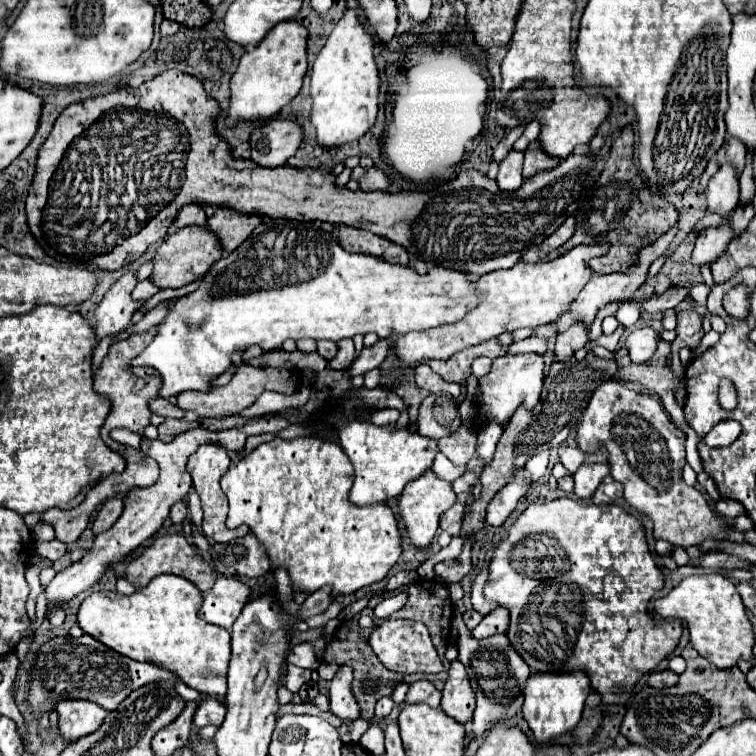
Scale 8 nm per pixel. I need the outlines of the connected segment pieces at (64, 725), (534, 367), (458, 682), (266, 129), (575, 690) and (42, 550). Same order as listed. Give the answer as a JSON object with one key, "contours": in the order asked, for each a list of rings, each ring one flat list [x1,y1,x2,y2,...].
{"contours":[[[62,700,56,704,58,728,62,738,74,742,86,734,92,734,106,718,106,710,86,700]],[[516,354,516,356,502,356,496,358,492,364,490,374,480,378,480,390,482,390,482,400,478,400,478,418,484,418,486,414,492,416,494,422,506,426,512,412,518,406,526,406,532,410,542,392,542,382,544,382,544,360,540,354]],[[454,660,450,664,448,680,442,690,442,710,454,720,458,720,460,724,466,724,468,720,472,720,474,704,476,704,476,698,470,688,466,670,458,660]],[[268,120,250,134,252,160,266,168,282,166,296,154,302,136,302,126,294,120]],[[532,672,524,686,524,718,530,724,530,730,536,738,536,742,548,742,552,738,558,738,560,734,572,730,582,714,584,700,590,694,590,680,586,672,546,672,538,674]],[[50,540,50,542,38,544,36,550,38,550,38,554,40,554,42,558,48,558,48,560,56,562,58,558,62,558,62,556,66,554,66,544,62,544,62,542,58,542,58,540]]]}

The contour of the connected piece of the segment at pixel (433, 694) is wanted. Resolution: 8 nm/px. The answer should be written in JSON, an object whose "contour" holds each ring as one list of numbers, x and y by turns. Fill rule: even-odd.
{"contour":[[418,680,418,682,410,684,410,690,408,690,406,700,404,700,404,704,420,704,420,702,424,702,432,708,440,706,440,692,428,680]]}

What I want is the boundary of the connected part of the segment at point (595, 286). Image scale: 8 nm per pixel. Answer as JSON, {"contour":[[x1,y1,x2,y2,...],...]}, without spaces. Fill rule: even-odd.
{"contour":[[674,224,674,226,672,226,664,236,660,236,660,240,656,240,654,244,650,244,648,248,642,248,642,250,640,250,640,256,638,256,638,262,632,266,632,270,628,270,628,272,616,272,616,274,604,274,604,276,602,276,602,274,594,274,594,276,590,278,590,282,584,286,584,290,580,292,580,296,576,298,576,302,572,304,572,308,570,308,568,314,570,314,572,318,576,318,578,322,590,326,590,324,594,322,596,312,598,312,602,306,612,304,612,302,626,302,626,300,630,300,630,298,634,296,634,292,644,284,644,280,646,280,646,276,648,276,650,264,652,264,656,258,660,258,660,256,664,256,664,254,668,252,668,246,670,246,670,242,674,240,676,232,678,232,678,224]]}

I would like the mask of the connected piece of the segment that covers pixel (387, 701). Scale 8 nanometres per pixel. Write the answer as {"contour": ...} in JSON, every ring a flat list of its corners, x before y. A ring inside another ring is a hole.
{"contour":[[380,698,378,704,376,704,376,718,378,718,378,720,384,720,384,718,390,714,392,708,394,708,392,698]]}

